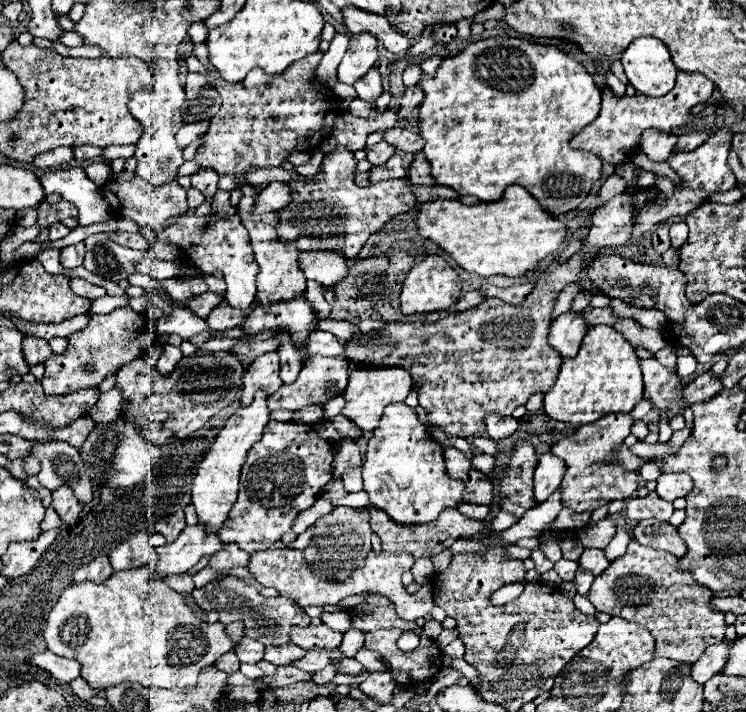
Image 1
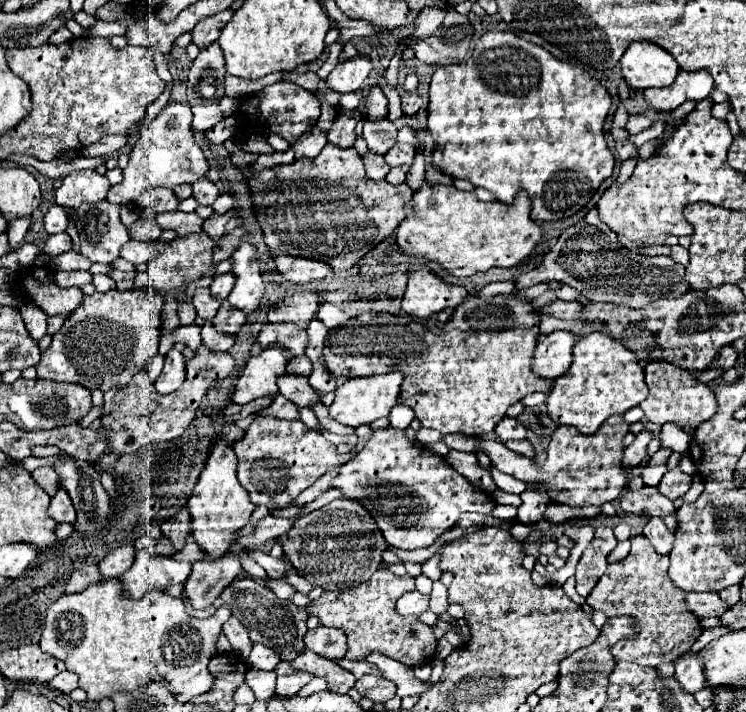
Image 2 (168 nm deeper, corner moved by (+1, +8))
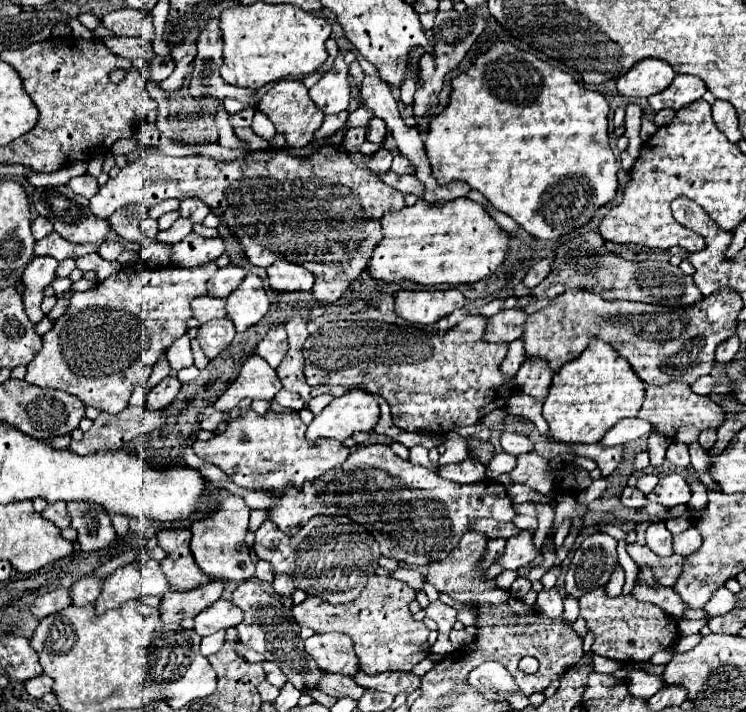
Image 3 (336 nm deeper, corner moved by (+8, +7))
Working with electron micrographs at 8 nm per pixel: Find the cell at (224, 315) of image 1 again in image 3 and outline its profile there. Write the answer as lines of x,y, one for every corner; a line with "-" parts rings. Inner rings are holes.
213,319
209,323
203,323
197,331
197,341
209,361
219,357
229,347
233,337
235,327
231,319

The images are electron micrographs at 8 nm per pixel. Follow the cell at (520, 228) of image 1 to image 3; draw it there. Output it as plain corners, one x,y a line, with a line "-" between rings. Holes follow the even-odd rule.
419,199
413,207
405,207
397,213
385,213
381,217
383,239
375,247
367,271
373,279
385,283
399,283
399,281
415,281
421,285
467,285
487,279
495,269
503,263
507,255
509,233
499,229
495,219
475,201
471,199
457,199
443,205
427,205
427,201

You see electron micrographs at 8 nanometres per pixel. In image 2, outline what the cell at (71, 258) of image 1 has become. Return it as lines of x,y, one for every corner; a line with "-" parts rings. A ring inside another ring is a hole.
66,232
50,236
44,244
44,252
48,256
58,256
58,254
64,254
64,252
70,252
70,250
72,250
72,238

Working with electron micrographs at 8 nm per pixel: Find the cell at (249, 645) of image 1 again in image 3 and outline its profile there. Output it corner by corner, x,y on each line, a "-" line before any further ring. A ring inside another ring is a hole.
265,661
265,663
261,663
261,665
263,665
263,669
265,669
265,673
267,673
267,681
269,681
271,685
275,685
277,689
281,689
281,687
287,683
285,673
283,673
275,663

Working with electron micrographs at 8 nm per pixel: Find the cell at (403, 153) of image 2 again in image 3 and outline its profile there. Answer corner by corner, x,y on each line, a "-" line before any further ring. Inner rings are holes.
395,155
393,165
391,165
391,171
399,173
399,175
403,175
403,173
413,175
413,173
415,173
415,167
409,163
409,159
407,159
407,157
403,157
403,155

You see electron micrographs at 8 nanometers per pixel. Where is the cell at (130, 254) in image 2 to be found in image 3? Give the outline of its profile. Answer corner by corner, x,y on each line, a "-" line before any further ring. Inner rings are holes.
109,241
109,243
103,243
103,245
99,245
97,253
99,253
103,259
107,259
107,261
117,261
117,259
119,259
119,255
123,253
123,247
121,247
119,243
113,243
113,241

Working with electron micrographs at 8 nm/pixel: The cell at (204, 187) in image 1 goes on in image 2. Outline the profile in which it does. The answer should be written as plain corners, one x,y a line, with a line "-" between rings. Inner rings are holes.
202,178
202,180
194,182
192,190
194,190
194,198
198,200
198,204
212,204
220,194
218,186
210,178

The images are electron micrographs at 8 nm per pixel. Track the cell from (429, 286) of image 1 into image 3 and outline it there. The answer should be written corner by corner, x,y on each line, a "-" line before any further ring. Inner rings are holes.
459,289
447,291
399,291
395,295
397,317
415,323
431,325
447,317
455,309
465,307
467,297

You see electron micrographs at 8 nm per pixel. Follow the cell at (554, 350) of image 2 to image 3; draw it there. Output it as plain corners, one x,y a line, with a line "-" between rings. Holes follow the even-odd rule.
531,359
521,365
521,369
515,377
515,383
517,383
519,391
531,395
535,401
543,401
549,393
551,379
553,379
553,373
547,367
547,361

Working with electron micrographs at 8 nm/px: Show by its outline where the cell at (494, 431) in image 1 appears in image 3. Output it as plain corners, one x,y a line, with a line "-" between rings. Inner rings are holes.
503,431
499,443
501,443
503,451
507,451
507,453
511,453
511,455
515,455
515,457
533,451
531,439
525,437
525,435
517,435
517,433
507,433
507,431

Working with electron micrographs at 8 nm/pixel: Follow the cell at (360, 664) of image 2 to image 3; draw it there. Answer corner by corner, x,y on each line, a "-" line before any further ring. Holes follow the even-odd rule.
397,671
397,673
379,673
379,675
367,675
367,673
357,673
355,681
365,687
365,689
377,689
385,691
391,695
397,693
413,693
421,685
421,677
417,677
411,671

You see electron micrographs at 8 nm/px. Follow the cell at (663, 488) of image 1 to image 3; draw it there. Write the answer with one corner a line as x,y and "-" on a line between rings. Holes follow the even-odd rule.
669,473
659,479
659,485
647,495
649,501
657,501
659,505
671,509
677,505
687,505
691,499
691,489
685,483
683,475

